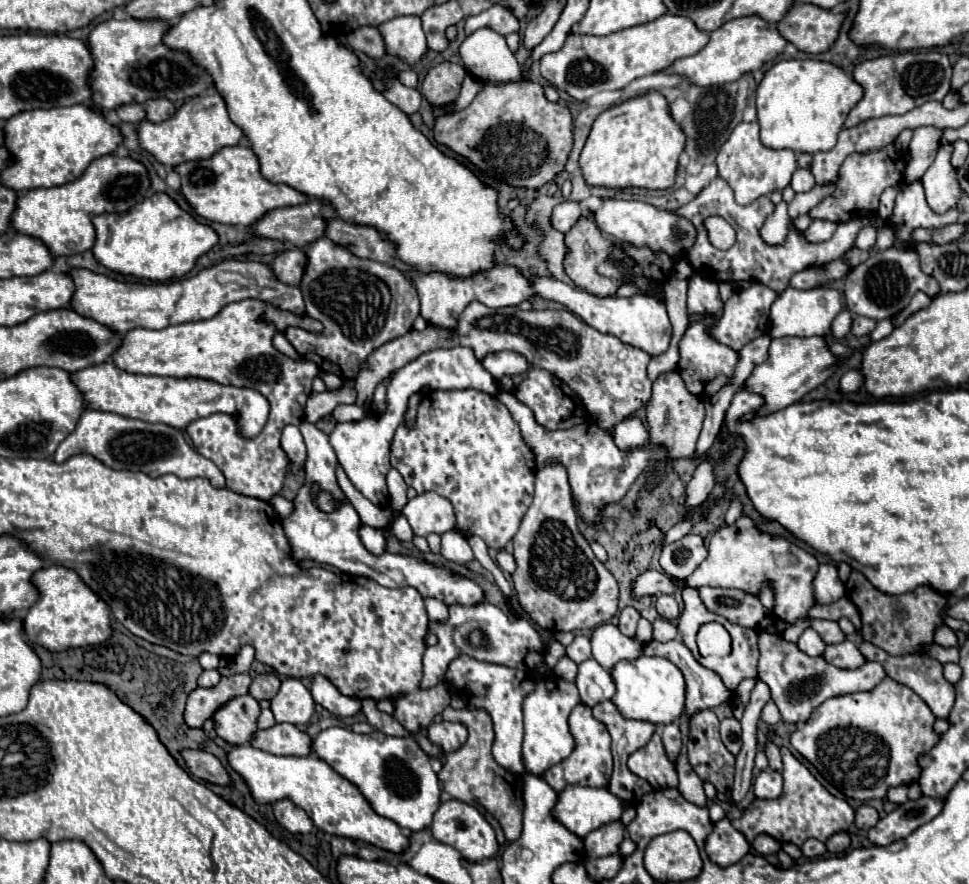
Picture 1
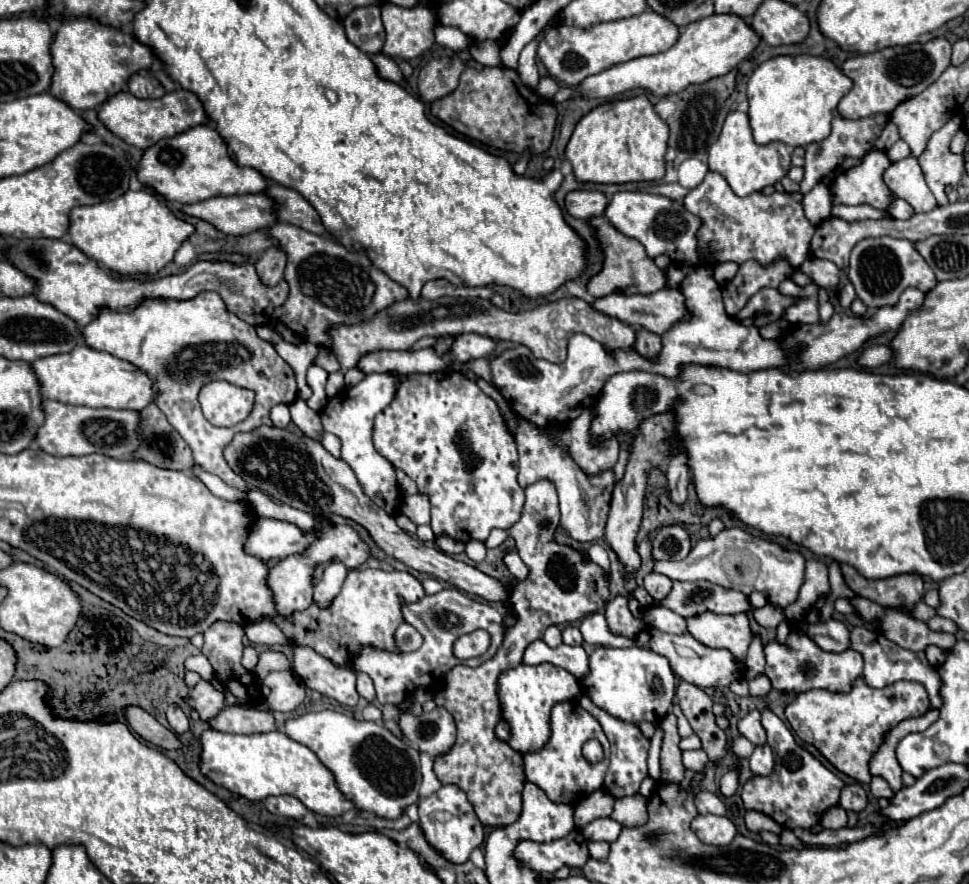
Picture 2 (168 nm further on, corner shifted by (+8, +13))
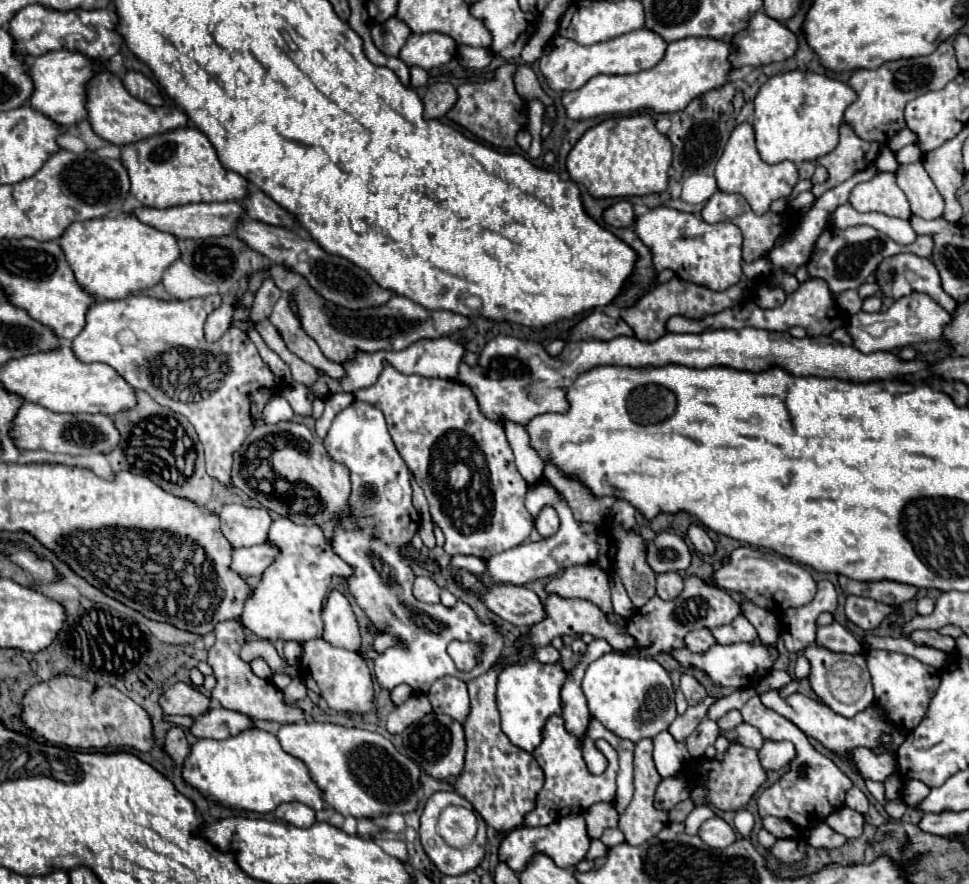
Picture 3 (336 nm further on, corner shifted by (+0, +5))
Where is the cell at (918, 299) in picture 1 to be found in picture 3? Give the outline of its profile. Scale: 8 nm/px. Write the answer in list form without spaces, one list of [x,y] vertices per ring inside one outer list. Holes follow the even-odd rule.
[[[910,294],[906,298],[896,300],[886,314],[858,312],[850,316],[850,324],[846,326],[846,332],[852,336],[852,342],[860,352],[870,354],[870,352],[898,350],[922,340],[940,340],[942,328],[946,326],[948,320],[950,320],[950,314],[942,306],[938,306],[928,294]]]

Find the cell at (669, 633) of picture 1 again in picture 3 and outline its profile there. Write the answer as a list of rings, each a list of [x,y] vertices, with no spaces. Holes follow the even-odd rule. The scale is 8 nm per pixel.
[[[700,628],[700,630],[694,630],[694,632],[688,632],[686,638],[686,648],[692,650],[692,652],[706,652],[710,646],[714,646],[714,636],[710,634],[708,628]]]

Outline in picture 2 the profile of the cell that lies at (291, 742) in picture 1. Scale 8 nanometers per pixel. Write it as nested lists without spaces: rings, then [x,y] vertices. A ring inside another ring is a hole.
[[[224,706],[214,718],[210,718],[208,726],[218,732],[232,734],[256,734],[276,730],[274,716],[270,712],[240,706]]]

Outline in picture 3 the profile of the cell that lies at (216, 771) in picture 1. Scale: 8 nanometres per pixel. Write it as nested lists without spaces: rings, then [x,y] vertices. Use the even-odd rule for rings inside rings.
[[[56,676],[32,686],[24,696],[24,722],[50,744],[72,750],[122,746],[148,752],[154,748],[150,714],[116,688],[96,688],[86,680]]]

